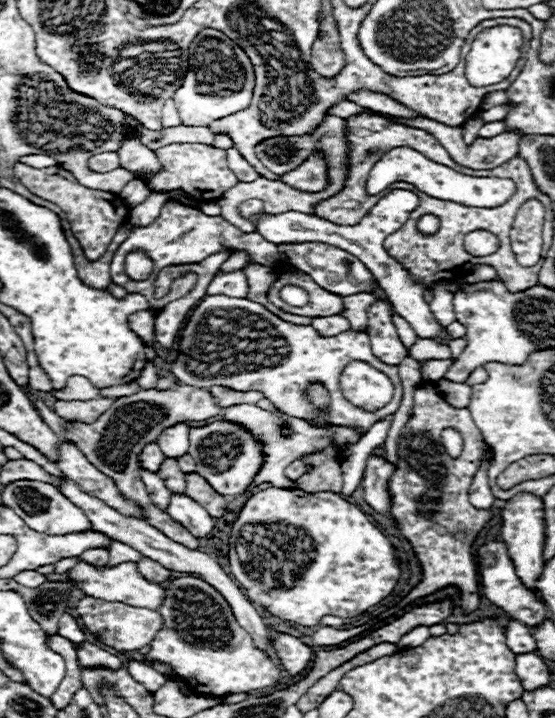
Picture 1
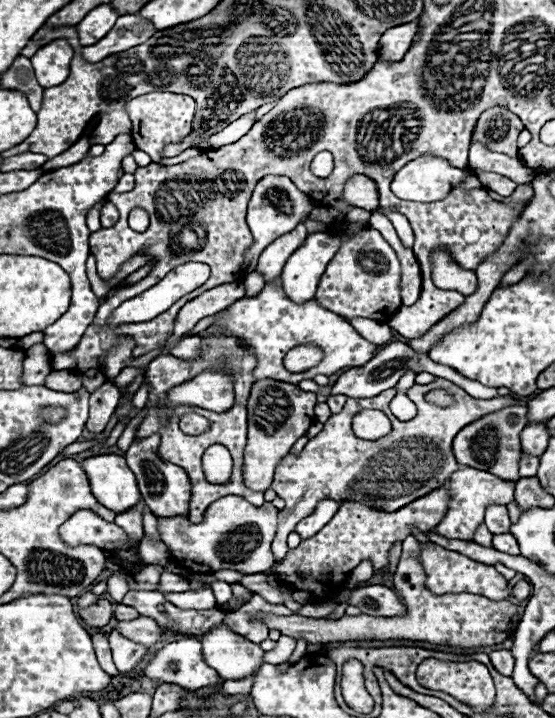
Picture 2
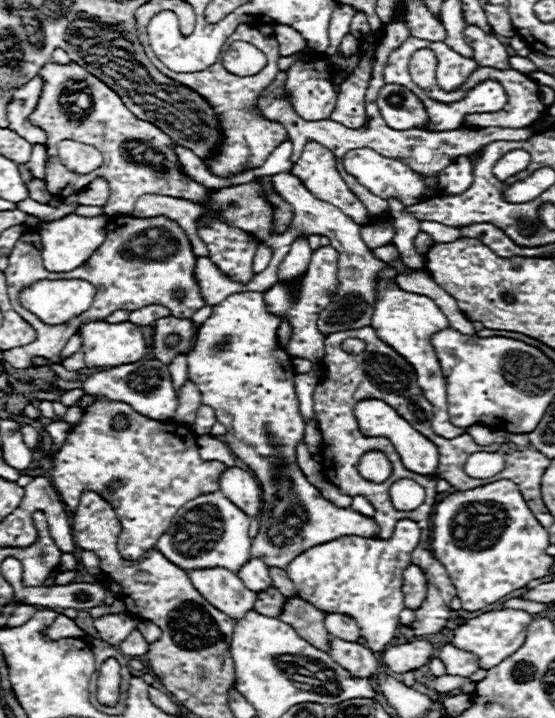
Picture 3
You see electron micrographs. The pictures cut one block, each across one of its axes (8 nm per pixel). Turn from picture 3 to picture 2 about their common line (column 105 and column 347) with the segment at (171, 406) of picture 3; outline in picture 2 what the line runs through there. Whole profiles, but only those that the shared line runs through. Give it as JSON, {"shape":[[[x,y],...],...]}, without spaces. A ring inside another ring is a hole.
{"shape":[[[390,342],[390,344],[382,346],[382,348],[374,354],[374,358],[368,360],[364,366],[346,370],[346,372],[338,378],[338,382],[334,384],[332,394],[344,394],[344,396],[348,396],[348,398],[370,398],[370,396],[378,396],[380,392],[384,392],[384,390],[388,390],[388,388],[394,388],[396,382],[398,382],[408,370],[414,370],[414,372],[430,372],[430,374],[434,374],[434,376],[448,378],[450,382],[458,384],[460,388],[464,388],[464,390],[466,390],[470,396],[474,396],[474,398],[486,400],[486,398],[496,398],[496,396],[498,396],[498,394],[496,394],[496,388],[486,388],[484,384],[462,376],[462,374],[456,372],[454,368],[448,368],[448,366],[444,366],[444,364],[438,364],[438,362],[430,360],[428,354],[416,352],[414,348],[410,348],[410,346],[404,344],[404,342]]]}

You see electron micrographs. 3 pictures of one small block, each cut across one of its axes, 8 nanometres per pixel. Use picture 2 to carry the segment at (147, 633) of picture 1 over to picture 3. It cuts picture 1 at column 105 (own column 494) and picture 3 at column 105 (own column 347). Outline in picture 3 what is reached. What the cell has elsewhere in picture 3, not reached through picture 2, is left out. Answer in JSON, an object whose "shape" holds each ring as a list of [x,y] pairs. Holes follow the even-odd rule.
{"shape":[[[128,612],[120,614],[106,614],[94,620],[94,626],[100,634],[100,638],[112,646],[118,646],[126,640],[126,636],[136,628],[136,618]]]}

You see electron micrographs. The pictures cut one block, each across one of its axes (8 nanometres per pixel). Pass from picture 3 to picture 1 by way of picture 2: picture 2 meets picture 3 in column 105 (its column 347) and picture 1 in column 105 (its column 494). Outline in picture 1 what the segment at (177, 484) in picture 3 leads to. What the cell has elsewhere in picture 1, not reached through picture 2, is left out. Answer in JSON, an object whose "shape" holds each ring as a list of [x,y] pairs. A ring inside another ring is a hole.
{"shape":[[[96,398],[96,400],[72,400],[72,402],[64,402],[64,400],[58,400],[54,404],[54,412],[64,418],[64,420],[78,420],[78,422],[84,422],[84,424],[90,424],[94,422],[102,412],[106,412],[106,408],[110,408],[114,400],[110,398]]]}

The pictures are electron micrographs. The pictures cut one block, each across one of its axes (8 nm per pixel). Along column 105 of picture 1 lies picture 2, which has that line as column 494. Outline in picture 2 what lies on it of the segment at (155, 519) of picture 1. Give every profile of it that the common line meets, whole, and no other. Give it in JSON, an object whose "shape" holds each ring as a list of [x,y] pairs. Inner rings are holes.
{"shape":[[[510,406],[502,412],[492,412],[474,424],[468,424],[454,438],[452,452],[458,464],[466,464],[478,470],[494,472],[504,480],[518,480],[518,456],[520,456],[520,432],[528,424],[528,406]]]}

